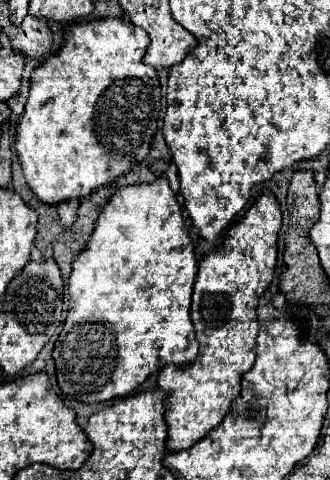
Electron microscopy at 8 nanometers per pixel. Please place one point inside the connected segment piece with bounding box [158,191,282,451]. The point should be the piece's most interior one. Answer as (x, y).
(230, 280)

